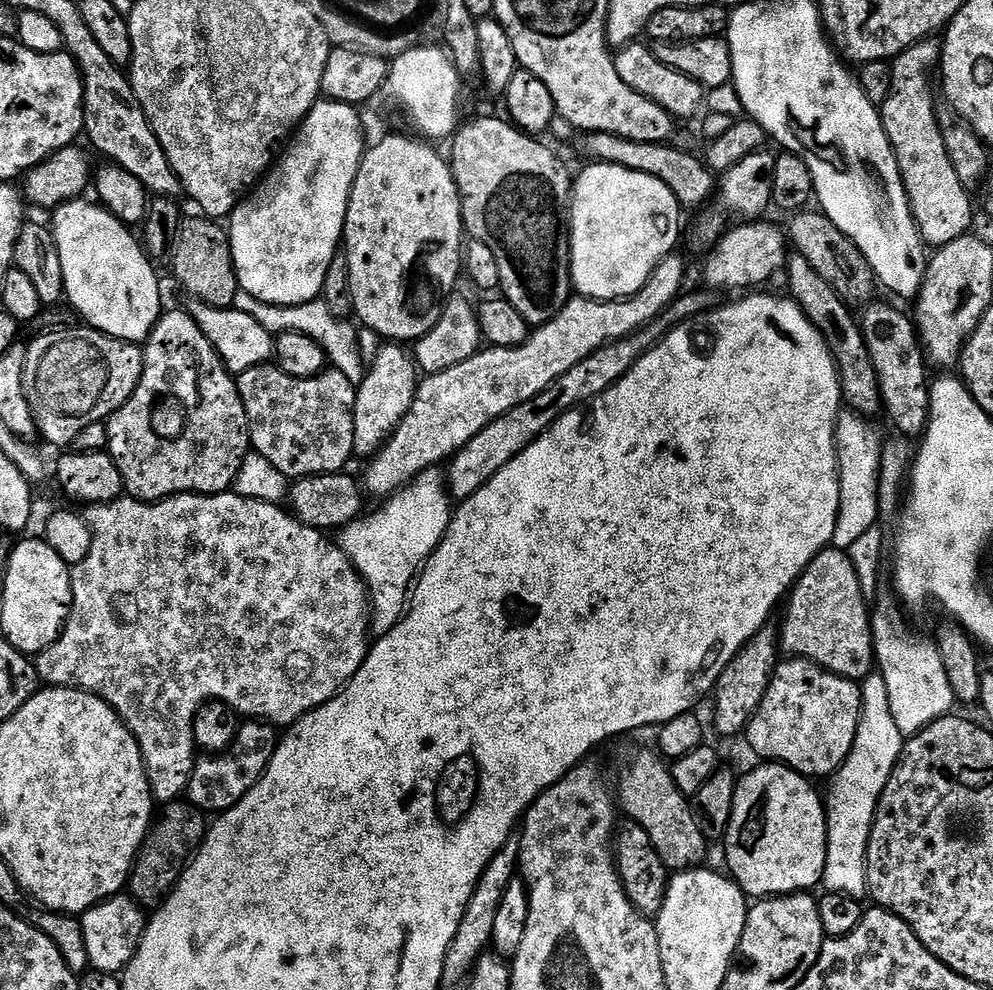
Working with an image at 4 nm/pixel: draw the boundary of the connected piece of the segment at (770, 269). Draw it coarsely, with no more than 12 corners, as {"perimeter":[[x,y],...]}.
{"perimeter":[[729,227],[707,253],[709,289],[756,290],[785,267],[785,229]]}

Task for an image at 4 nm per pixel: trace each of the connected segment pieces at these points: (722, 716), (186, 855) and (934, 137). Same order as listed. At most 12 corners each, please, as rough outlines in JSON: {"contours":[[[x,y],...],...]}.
{"contours":[[[761,626],[722,670],[712,724],[736,736],[754,718],[781,659]],[[165,804],[144,835],[127,891],[155,910],[206,835],[206,816]],[[939,39],[892,65],[879,109],[914,222],[939,250],[969,235],[973,197],[946,154]]]}

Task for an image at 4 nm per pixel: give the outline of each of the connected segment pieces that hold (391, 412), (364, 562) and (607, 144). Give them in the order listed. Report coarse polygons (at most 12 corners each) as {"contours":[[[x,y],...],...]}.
{"contours":[[[388,342],[354,402],[354,453],[396,433],[418,387],[415,359]],[[439,467],[342,529],[370,628],[400,623],[454,515]],[[605,132],[579,137],[585,161],[666,182],[681,209],[713,199],[703,159],[671,143]]]}

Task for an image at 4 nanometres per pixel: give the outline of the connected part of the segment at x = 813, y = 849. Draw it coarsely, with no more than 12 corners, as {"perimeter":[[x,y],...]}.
{"perimeter":[[764,762],[736,786],[727,871],[748,898],[824,878],[813,781]]}

